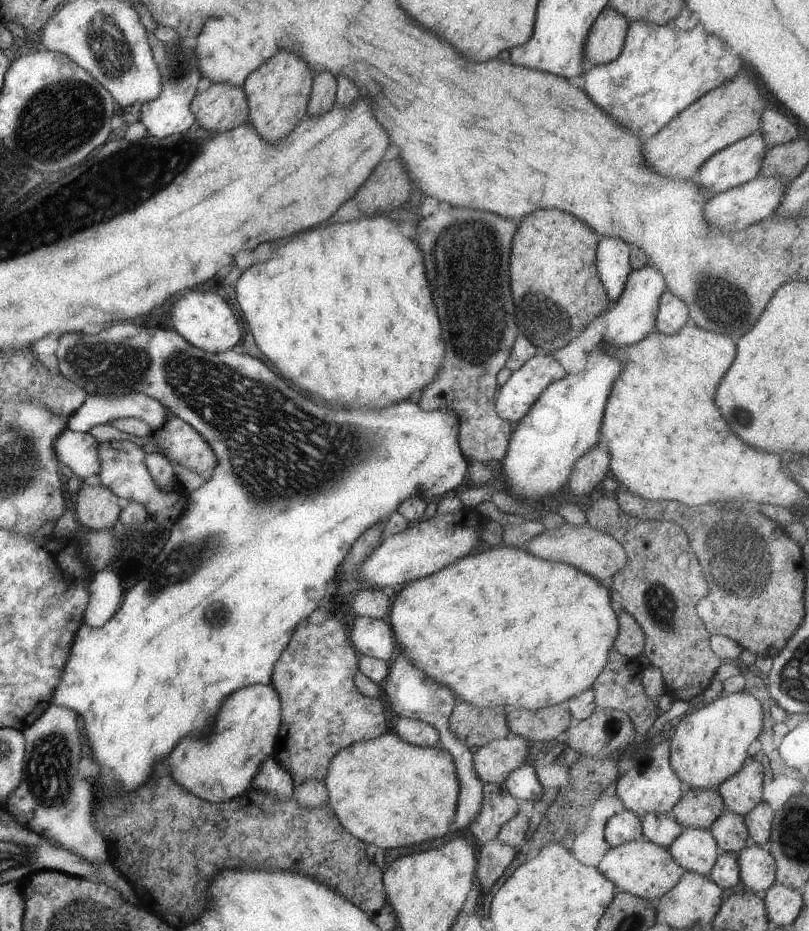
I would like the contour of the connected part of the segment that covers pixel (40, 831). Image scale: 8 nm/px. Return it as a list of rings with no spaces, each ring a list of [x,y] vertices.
[[[50,704],[30,727],[21,730],[25,736],[25,754],[22,758],[25,774],[7,795],[3,807],[14,822],[97,867],[109,860],[108,846],[90,819],[93,788],[77,776],[77,762],[81,758],[77,716],[70,708]]]

